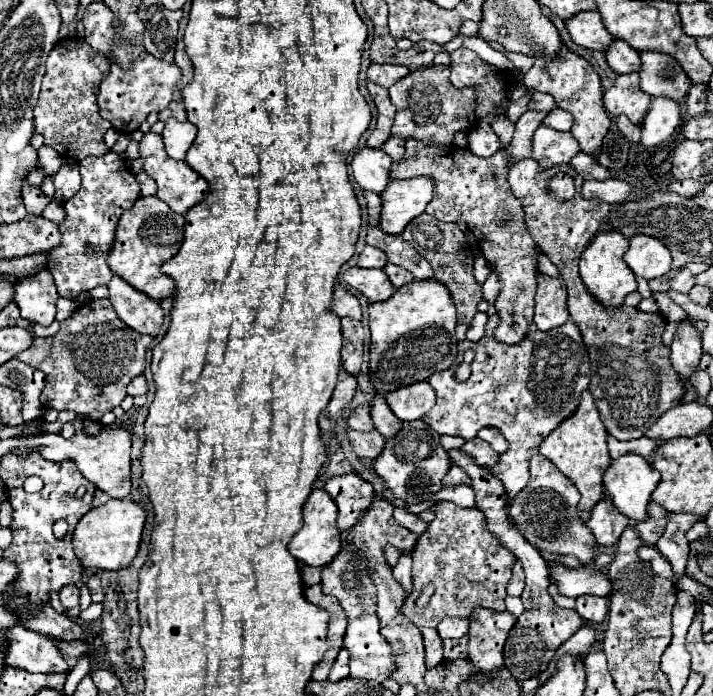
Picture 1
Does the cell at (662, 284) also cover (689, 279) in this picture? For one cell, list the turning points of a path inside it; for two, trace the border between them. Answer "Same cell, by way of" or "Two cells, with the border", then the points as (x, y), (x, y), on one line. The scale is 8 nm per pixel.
Two cells, with the border (672, 289), (670, 280), (674, 278), (679, 273), (680, 270)

